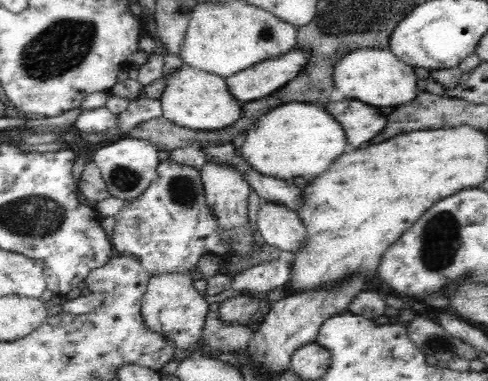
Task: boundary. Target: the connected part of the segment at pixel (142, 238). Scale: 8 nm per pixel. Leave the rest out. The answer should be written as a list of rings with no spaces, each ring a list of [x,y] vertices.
[[[167,159],[157,166],[156,174],[157,177],[137,198],[124,201],[121,210],[115,214],[114,235],[112,236],[114,250],[120,255],[133,254],[133,258],[139,260],[150,276],[181,269],[191,273],[197,270],[202,257],[210,253],[221,258],[228,257],[228,248],[220,242],[215,217],[213,217],[211,207],[207,206],[207,201],[205,201],[200,171]]]

